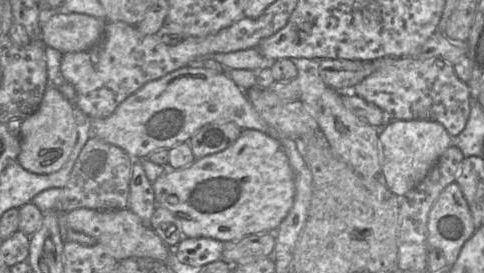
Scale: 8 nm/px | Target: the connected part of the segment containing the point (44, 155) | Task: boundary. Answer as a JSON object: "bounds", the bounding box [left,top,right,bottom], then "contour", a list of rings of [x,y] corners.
{"bounds":[17,84,77,174],"contour":[[[48,84],[37,110],[21,124],[21,147],[17,161],[23,168],[35,174],[50,174],[62,168],[77,141],[73,109],[74,104],[56,86]]]}

